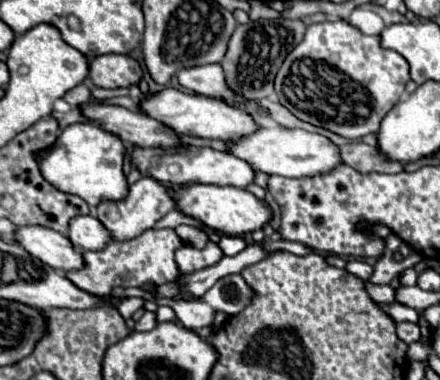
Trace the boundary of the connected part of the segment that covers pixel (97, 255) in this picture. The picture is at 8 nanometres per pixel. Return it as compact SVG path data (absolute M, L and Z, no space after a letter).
M145 230L141 236L129 242L109 242L103 250L83 252L85 266L81 270L67 272L67 278L81 290L97 296L109 294L115 286L141 286L145 282L171 282L177 278L175 250L183 246L183 240L173 230Z

